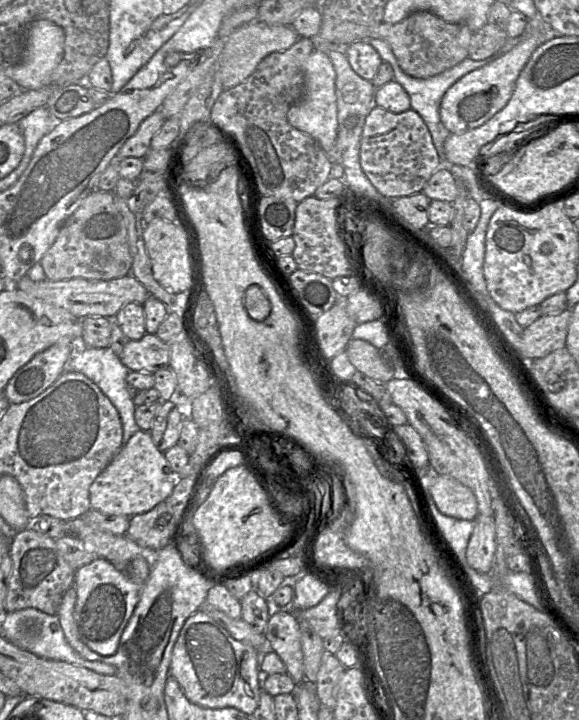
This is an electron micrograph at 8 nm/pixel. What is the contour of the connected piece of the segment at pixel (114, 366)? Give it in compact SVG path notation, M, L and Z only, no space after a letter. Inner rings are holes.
M73 347L73 354L67 363L65 371L75 371L84 374L92 380L112 402L122 422L123 445L125 445L136 432L141 430L134 417L136 405L133 403L127 391L126 378L131 370L121 362L119 356L117 356L110 347L82 347L77 351Z

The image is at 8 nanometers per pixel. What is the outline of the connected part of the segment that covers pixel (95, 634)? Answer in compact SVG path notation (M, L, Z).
M141 557L130 562L127 572L119 571L104 558L96 558L76 570L74 619L79 638L87 647L102 656L110 656L117 651L120 637L140 600L148 577L148 563Z

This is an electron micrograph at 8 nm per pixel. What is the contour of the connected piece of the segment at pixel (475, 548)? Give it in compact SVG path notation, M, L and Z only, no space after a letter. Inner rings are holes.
M479 516L475 520L466 550L466 559L471 568L480 573L489 573L495 553L495 523L493 517Z

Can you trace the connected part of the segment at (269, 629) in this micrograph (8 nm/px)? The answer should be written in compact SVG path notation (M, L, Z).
M273 609L265 630L268 648L278 654L296 684L305 681L298 620L290 609Z

